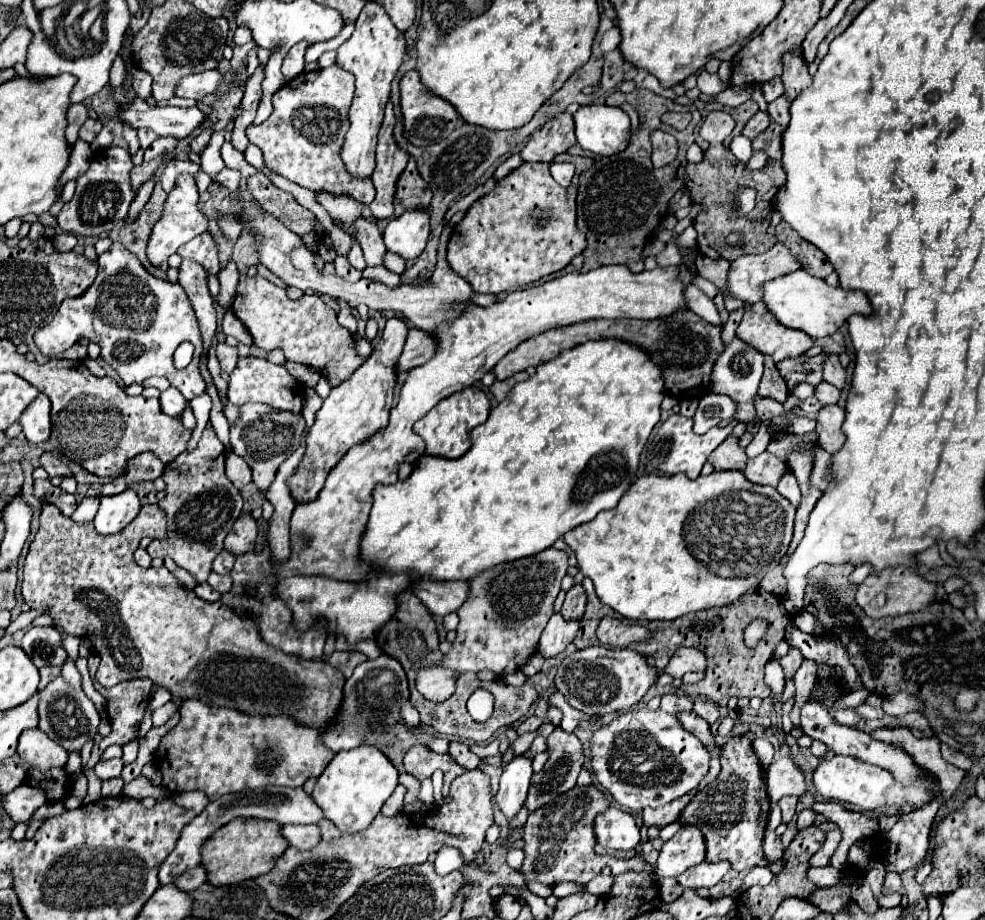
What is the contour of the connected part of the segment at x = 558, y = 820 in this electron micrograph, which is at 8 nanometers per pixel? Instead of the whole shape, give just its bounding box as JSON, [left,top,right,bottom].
[520,784,614,886]

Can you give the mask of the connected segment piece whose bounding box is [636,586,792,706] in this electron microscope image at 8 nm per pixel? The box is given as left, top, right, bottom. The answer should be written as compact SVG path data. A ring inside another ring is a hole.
M752 588L748 594L744 594L738 602L722 608L710 608L704 612L696 614L686 614L670 622L650 622L650 630L654 632L654 640L650 644L636 644L636 652L644 656L652 656L656 660L656 666L666 664L666 658L674 654L676 648L680 646L704 646L704 652L708 656L708 670L704 680L695 684L682 684L681 692L686 695L704 696L708 702L714 702L718 706L726 706L730 696L736 698L768 698L770 688L764 684L764 666L766 662L772 660L774 648L778 642L784 640L788 620L792 616L786 612L782 598L774 596L772 592L766 592L764 588ZM754 618L766 618L768 620L768 634L756 646L754 650L748 650L742 640L744 628L754 620Z

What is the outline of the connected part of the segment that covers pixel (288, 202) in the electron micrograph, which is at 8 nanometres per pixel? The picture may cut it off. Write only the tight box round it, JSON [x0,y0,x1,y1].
[248,172,316,236]

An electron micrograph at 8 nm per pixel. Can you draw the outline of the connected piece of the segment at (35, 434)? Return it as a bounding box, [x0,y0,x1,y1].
[20,394,50,444]

